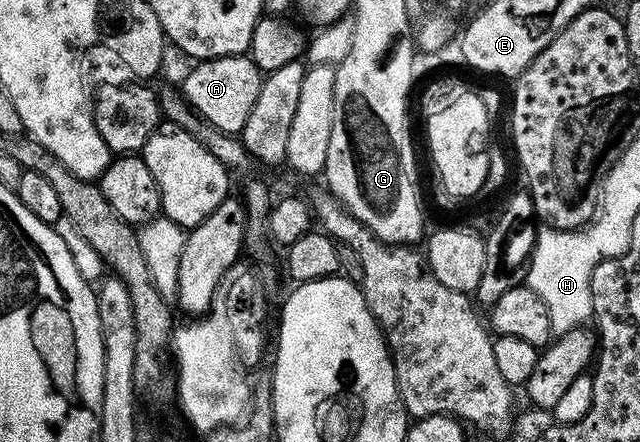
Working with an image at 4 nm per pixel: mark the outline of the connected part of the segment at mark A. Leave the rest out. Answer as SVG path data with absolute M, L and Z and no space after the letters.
M249 55L239 57L213 57L209 61L198 60L197 65L185 77L183 92L185 102L201 115L207 123L219 127L224 133L240 134L241 128L247 123L247 115L251 115L251 107L255 107L255 99L259 99L259 87L263 80L263 72Z

